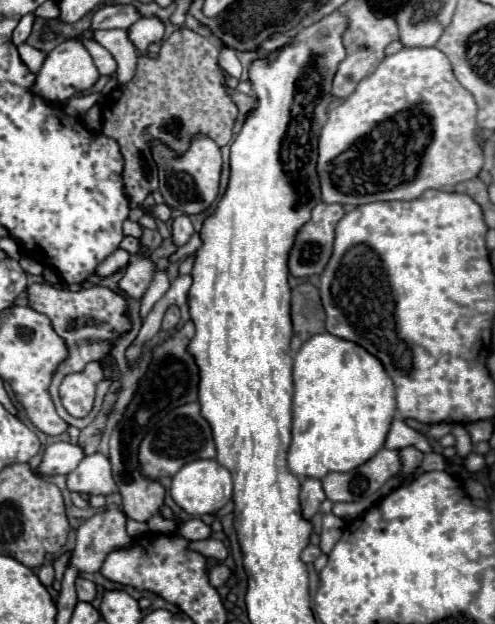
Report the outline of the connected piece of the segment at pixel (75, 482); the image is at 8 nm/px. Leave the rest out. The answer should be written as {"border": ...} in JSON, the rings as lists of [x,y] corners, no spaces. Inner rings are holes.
{"border":[[[95,452],[85,456],[81,464],[67,476],[67,488],[79,494],[111,494],[117,486],[111,476],[109,458]]]}

